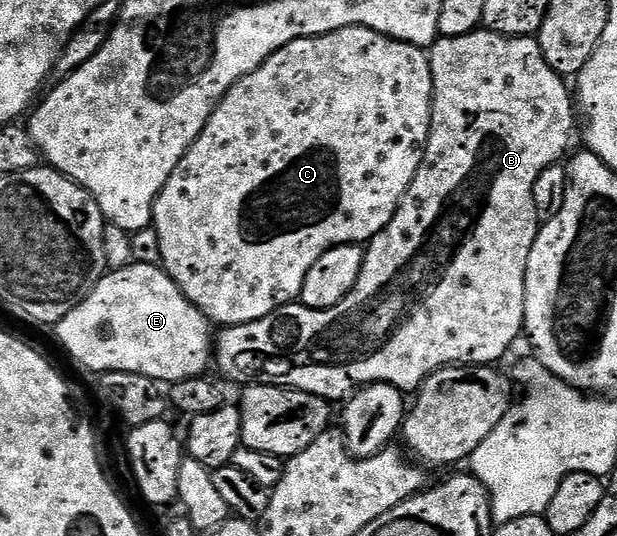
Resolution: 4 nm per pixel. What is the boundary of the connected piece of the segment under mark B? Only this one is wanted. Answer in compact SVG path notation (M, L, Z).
M478 27L472 33L467 35L459 35L458 37L442 37L438 36L428 50L429 66L431 67L431 79L433 80L433 114L431 115L431 127L429 128L429 141L425 144L425 157L421 160L419 171L415 175L415 179L411 183L411 187L407 187L407 191L403 195L403 199L399 203L399 207L395 211L395 215L391 219L391 223L387 223L387 227L383 227L383 231L379 231L379 235L375 235L367 242L365 249L365 258L363 259L363 267L359 271L359 279L355 279L355 287L351 287L351 291L339 303L335 303L335 307L330 309L312 309L300 303L292 305L284 305L275 311L271 311L271 315L267 315L263 319L255 319L251 323L243 323L242 325L230 325L222 328L221 333L215 337L215 365L221 368L221 373L229 381L238 381L238 386L244 387L254 383L258 385L284 385L286 389L298 389L304 393L310 393L316 397L322 397L323 400L330 403L344 402L346 398L357 392L363 385L390 385L402 391L420 390L421 384L431 376L435 371L445 368L447 365L491 365L496 366L497 360L512 347L517 341L517 336L522 336L525 328L525 280L527 279L527 259L531 259L531 247L537 238L539 222L537 220L537 212L535 211L535 179L539 179L539 175L543 171L547 171L547 167L558 164L570 152L569 140L573 137L573 105L575 109L575 97L567 86L566 78L562 77L547 63L547 59L543 55L543 51L539 47L536 36L528 37L508 37L502 33L493 33L484 27Z

